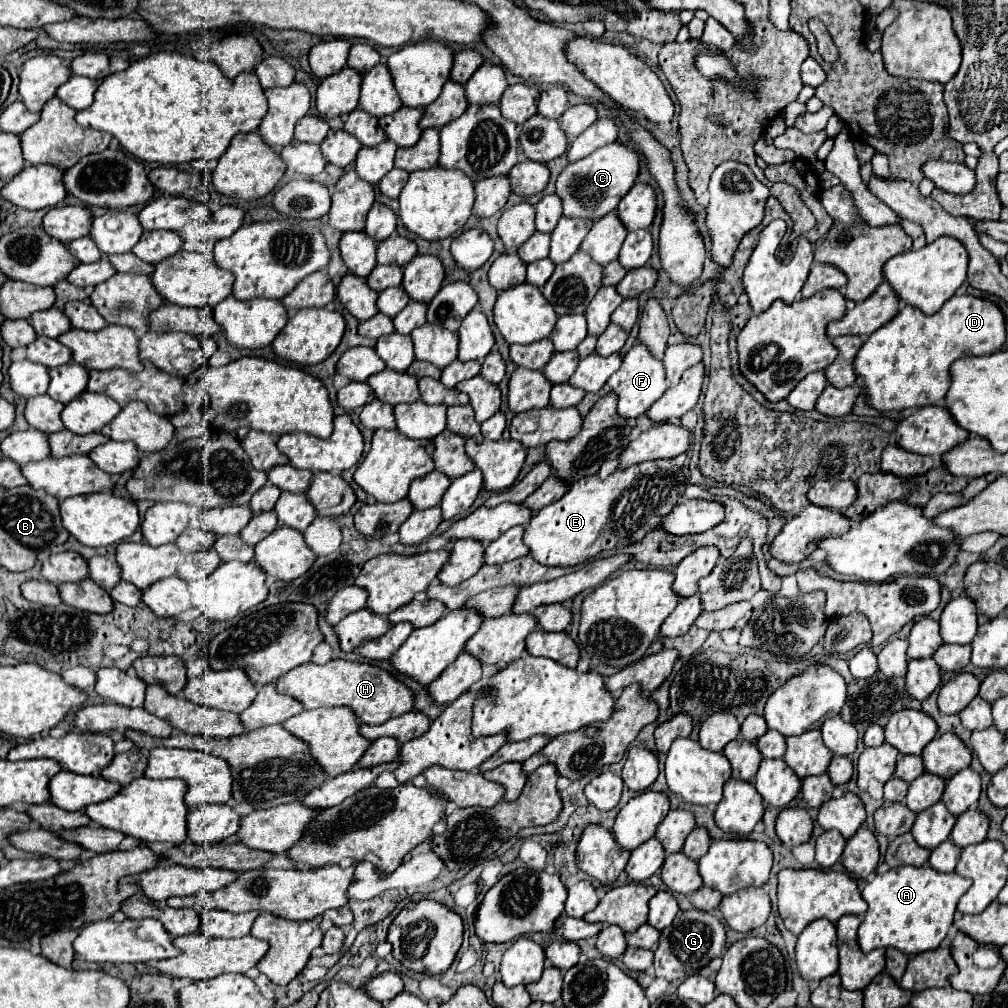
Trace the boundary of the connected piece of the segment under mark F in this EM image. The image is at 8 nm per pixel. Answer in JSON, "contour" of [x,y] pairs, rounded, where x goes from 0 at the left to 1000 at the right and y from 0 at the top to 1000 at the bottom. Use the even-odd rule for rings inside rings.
{"contour":[[[632,341],[628,343],[620,353],[618,353],[618,361],[616,365],[602,377],[602,383],[604,387],[612,393],[612,409],[614,413],[618,415],[632,415],[636,411],[640,411],[646,401],[650,397],[654,397],[660,387],[662,387],[662,377],[660,377],[660,365],[658,365],[658,359],[652,357],[650,353],[646,353],[646,349],[638,343],[638,341]]]}

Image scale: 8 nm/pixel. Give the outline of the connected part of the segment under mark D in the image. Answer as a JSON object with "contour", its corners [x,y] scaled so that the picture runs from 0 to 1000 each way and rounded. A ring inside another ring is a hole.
{"contour":[[[945,294],[936,306],[920,313],[908,304],[898,304],[890,313],[868,327],[852,345],[846,367],[856,377],[858,399],[870,409],[894,409],[908,403],[924,403],[938,395],[943,375],[941,363],[955,353],[977,353],[997,339],[995,310],[969,294]]]}

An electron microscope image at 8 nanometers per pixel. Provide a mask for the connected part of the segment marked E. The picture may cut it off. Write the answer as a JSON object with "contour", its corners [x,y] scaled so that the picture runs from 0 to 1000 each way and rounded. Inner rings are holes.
{"contour":[[[650,456],[650,458],[638,458],[630,460],[620,466],[610,466],[604,474],[596,476],[592,470],[582,472],[574,478],[570,478],[557,496],[545,500],[543,504],[535,506],[525,522],[521,524],[519,538],[525,542],[525,550],[539,562],[570,562],[584,558],[590,550],[598,546],[612,546],[622,540],[634,538],[642,528],[650,526],[658,512],[666,508],[670,498],[680,486],[682,478],[682,466],[674,466],[666,460],[666,456]]]}

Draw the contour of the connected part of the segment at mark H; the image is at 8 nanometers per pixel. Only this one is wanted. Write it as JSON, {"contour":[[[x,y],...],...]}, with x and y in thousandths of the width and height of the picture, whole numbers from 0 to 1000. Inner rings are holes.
{"contour":[[[328,655],[320,661],[305,657],[279,671],[273,679],[273,685],[279,688],[289,688],[301,698],[303,704],[318,700],[346,700],[360,718],[380,718],[410,702],[410,687],[402,679],[394,677],[380,663],[362,657]]]}

